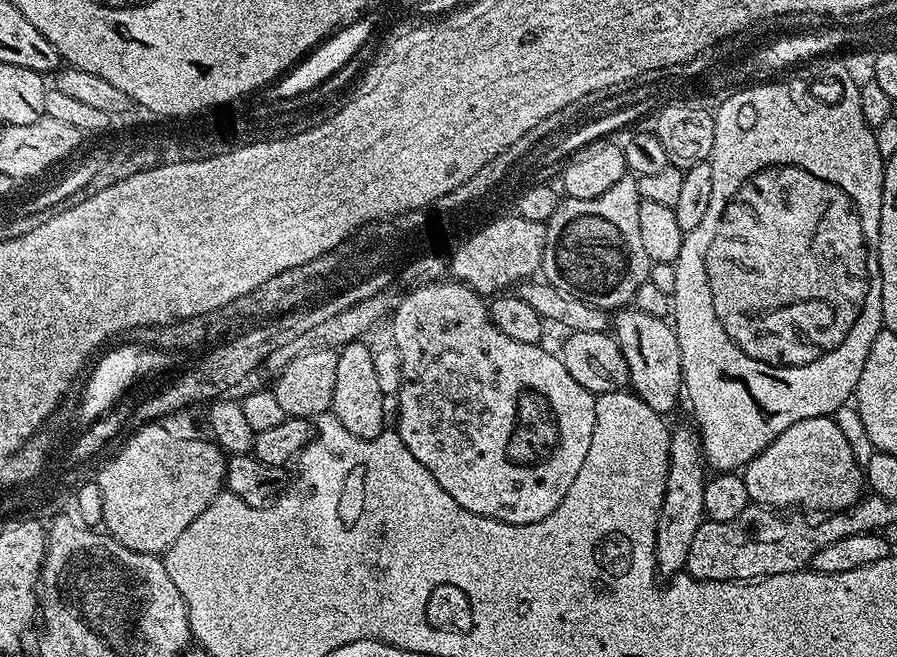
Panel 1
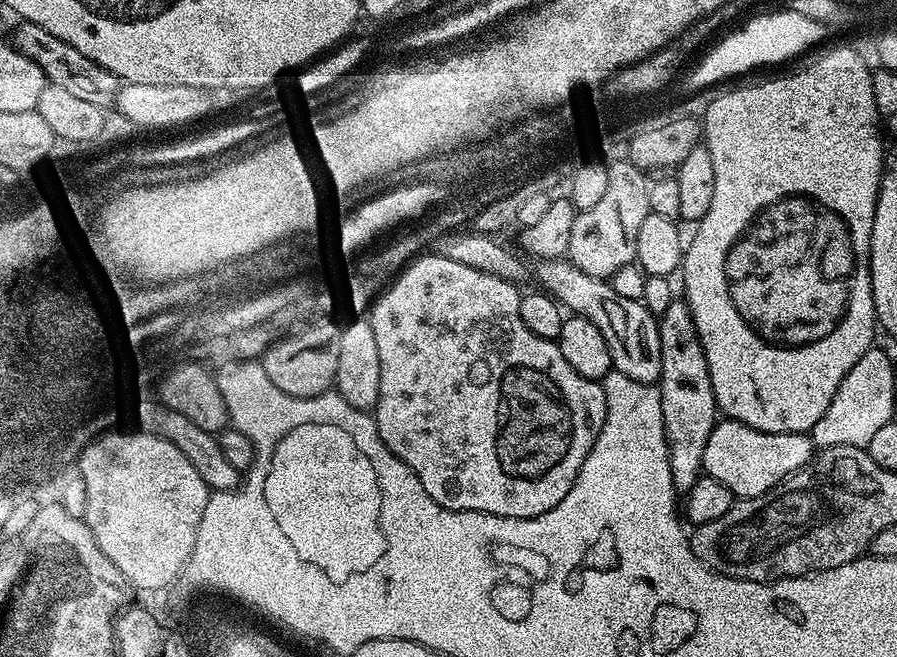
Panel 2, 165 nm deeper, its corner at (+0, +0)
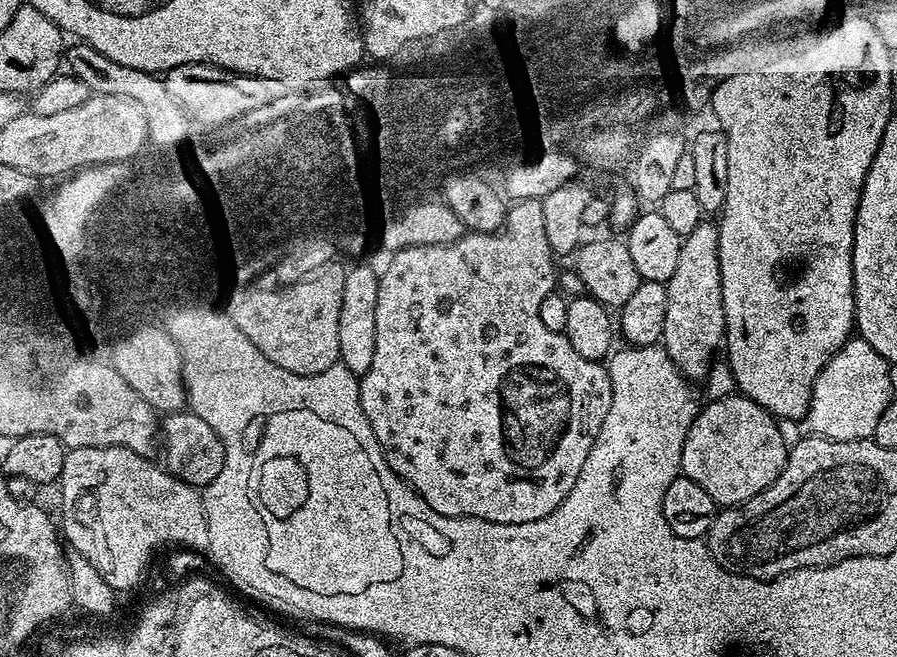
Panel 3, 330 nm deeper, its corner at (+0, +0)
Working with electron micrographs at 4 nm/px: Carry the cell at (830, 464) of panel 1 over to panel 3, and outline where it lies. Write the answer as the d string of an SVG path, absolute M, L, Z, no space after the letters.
M733 394L712 398L705 408L703 405L697 411L686 434L680 471L686 478L698 482L717 506L746 502L766 490L788 460L789 445L784 444L779 426L777 417L748 396Z

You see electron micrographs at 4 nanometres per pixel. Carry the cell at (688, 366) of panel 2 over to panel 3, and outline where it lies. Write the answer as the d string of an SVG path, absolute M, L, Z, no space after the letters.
M701 220L689 236L681 239L678 262L666 285L666 326L662 343L677 370L692 382L697 382L696 380L702 379L703 376L705 379L711 373L713 363L717 359L716 351L719 348L721 351L726 340L726 314L722 310L722 278L718 266L718 227L713 221L711 224L710 220Z

